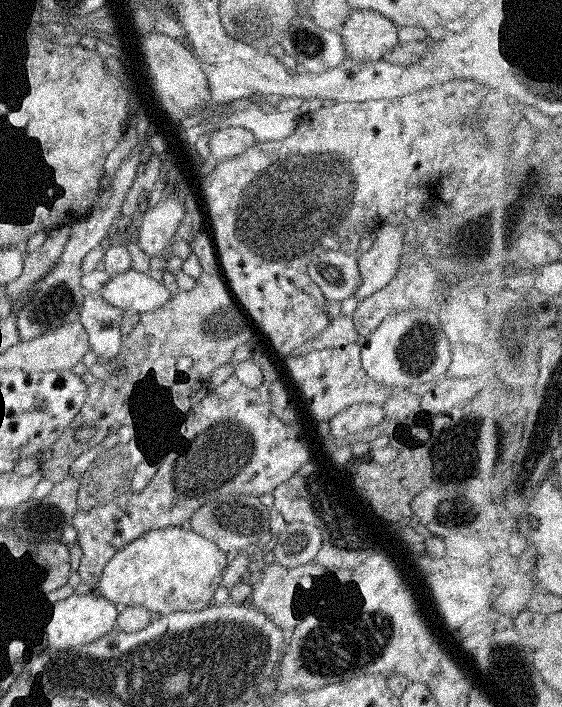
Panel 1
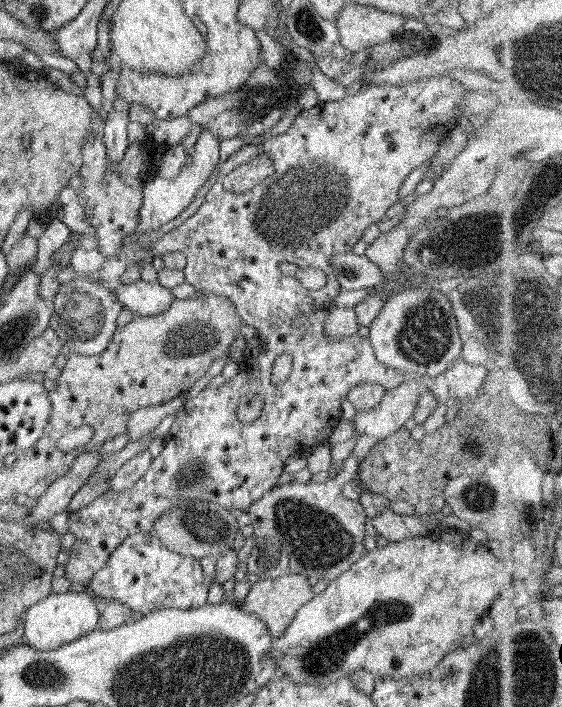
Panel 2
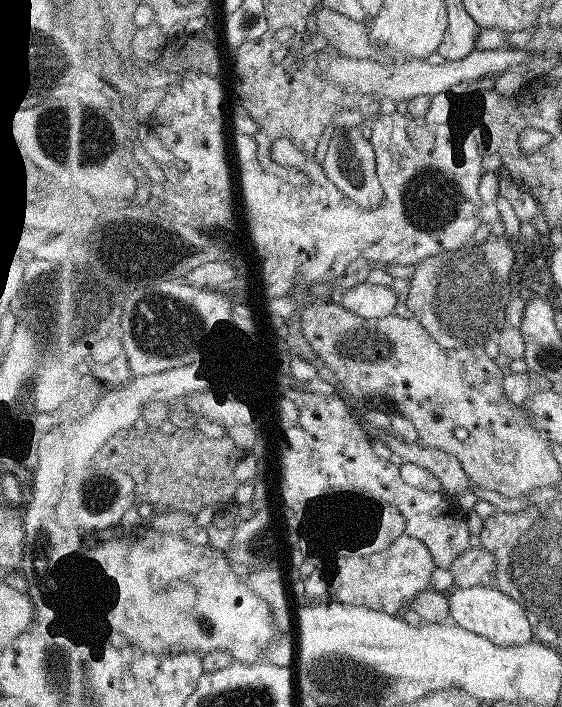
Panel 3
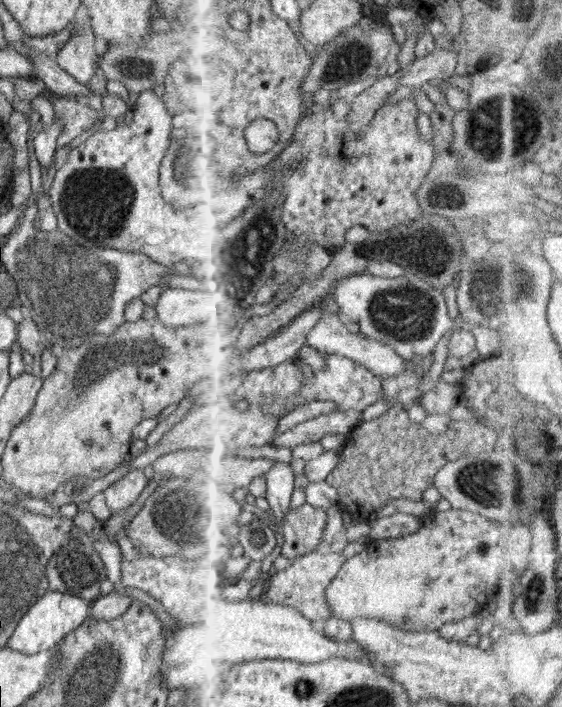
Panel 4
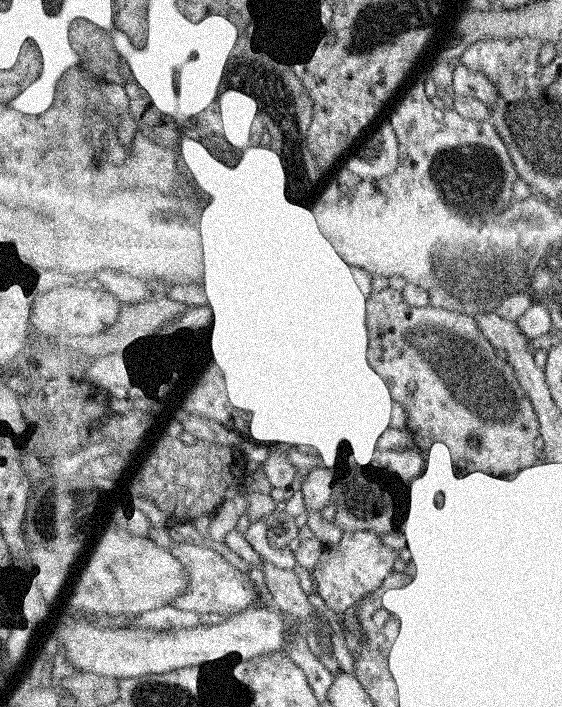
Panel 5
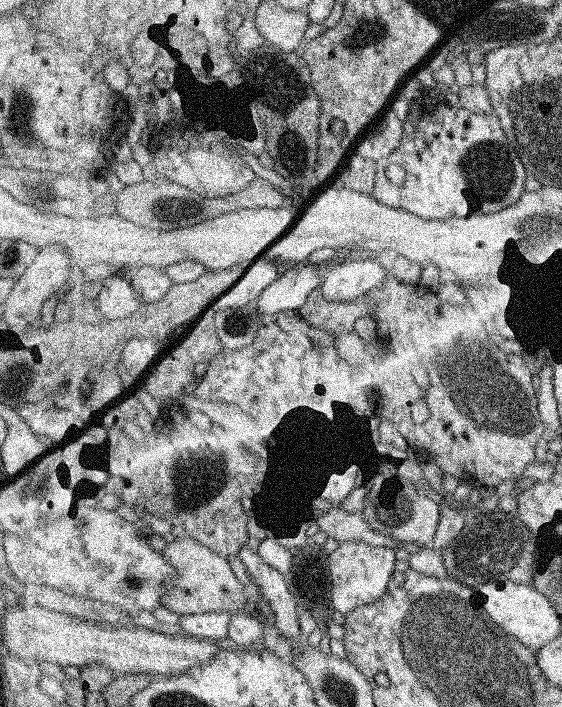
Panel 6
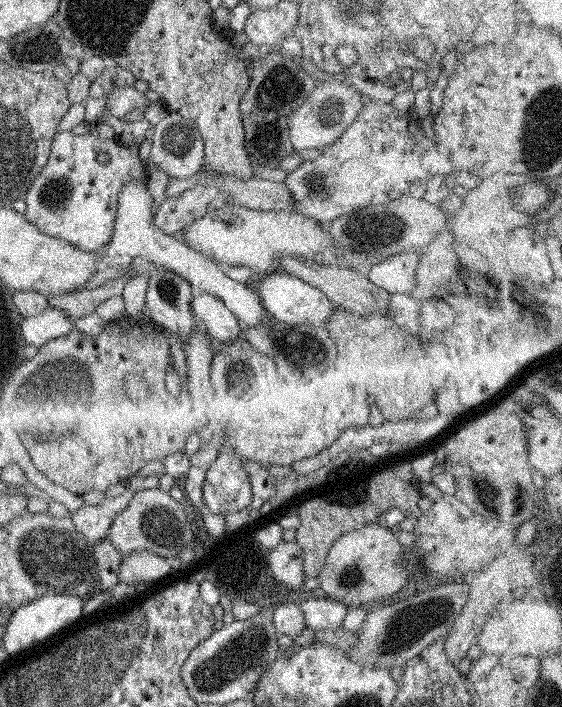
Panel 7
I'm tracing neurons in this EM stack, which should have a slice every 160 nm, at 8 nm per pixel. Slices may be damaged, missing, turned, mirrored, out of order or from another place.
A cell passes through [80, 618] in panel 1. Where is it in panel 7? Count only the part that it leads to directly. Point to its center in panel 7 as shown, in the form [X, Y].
[34, 633]

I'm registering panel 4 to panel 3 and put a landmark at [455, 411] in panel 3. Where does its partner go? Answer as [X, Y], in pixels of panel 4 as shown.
[91, 420]

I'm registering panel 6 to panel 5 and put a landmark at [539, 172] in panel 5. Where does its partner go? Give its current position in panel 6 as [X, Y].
[545, 167]

